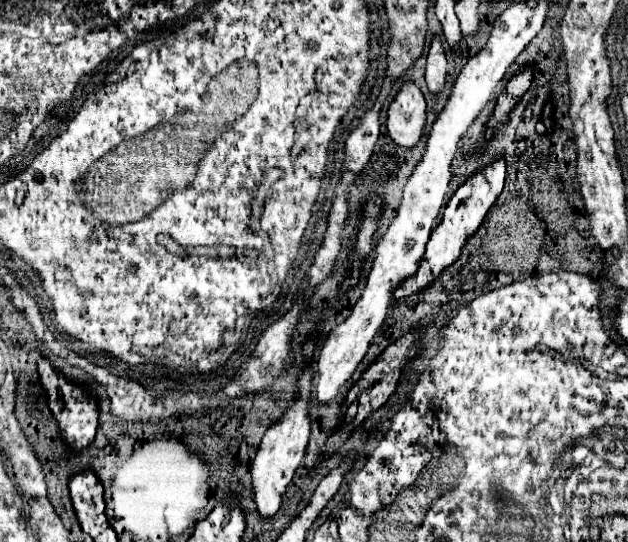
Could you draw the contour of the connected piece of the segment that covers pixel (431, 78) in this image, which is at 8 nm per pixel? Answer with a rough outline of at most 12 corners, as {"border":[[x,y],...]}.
{"border":[[432,36],[426,56],[430,94],[444,88],[448,62],[440,38]]}

